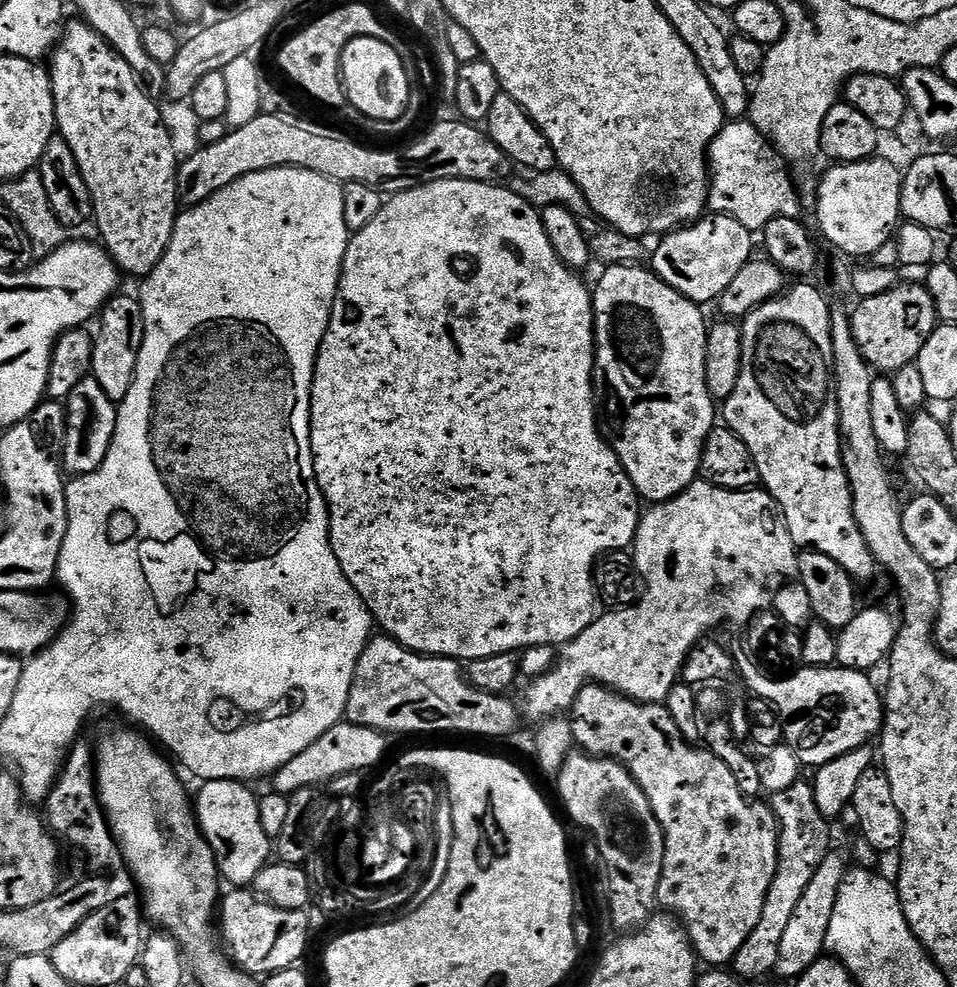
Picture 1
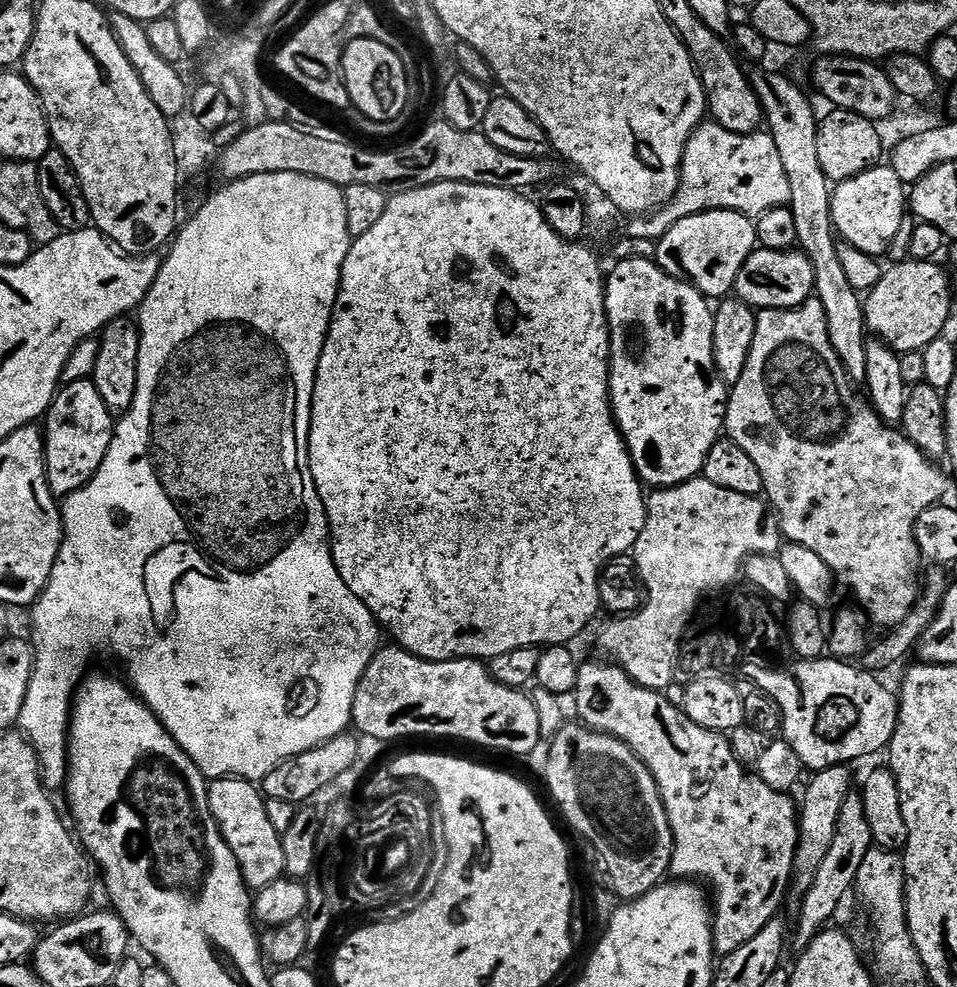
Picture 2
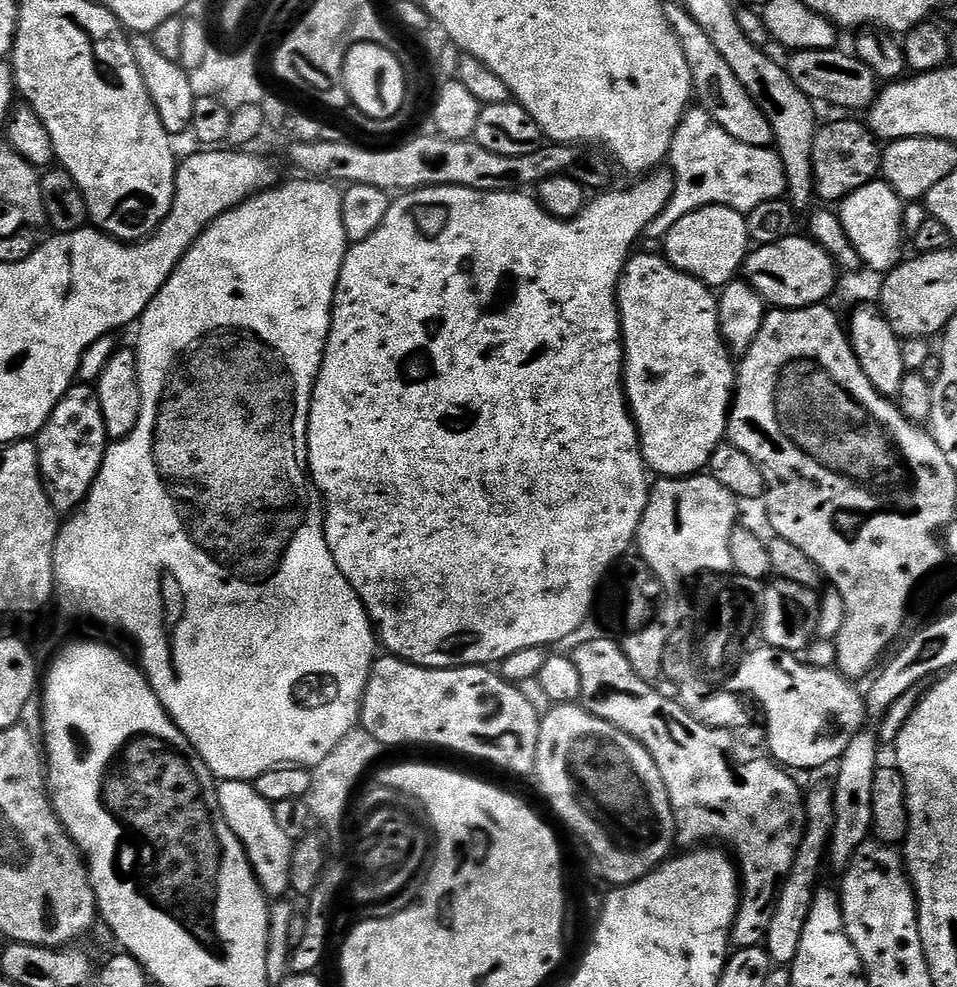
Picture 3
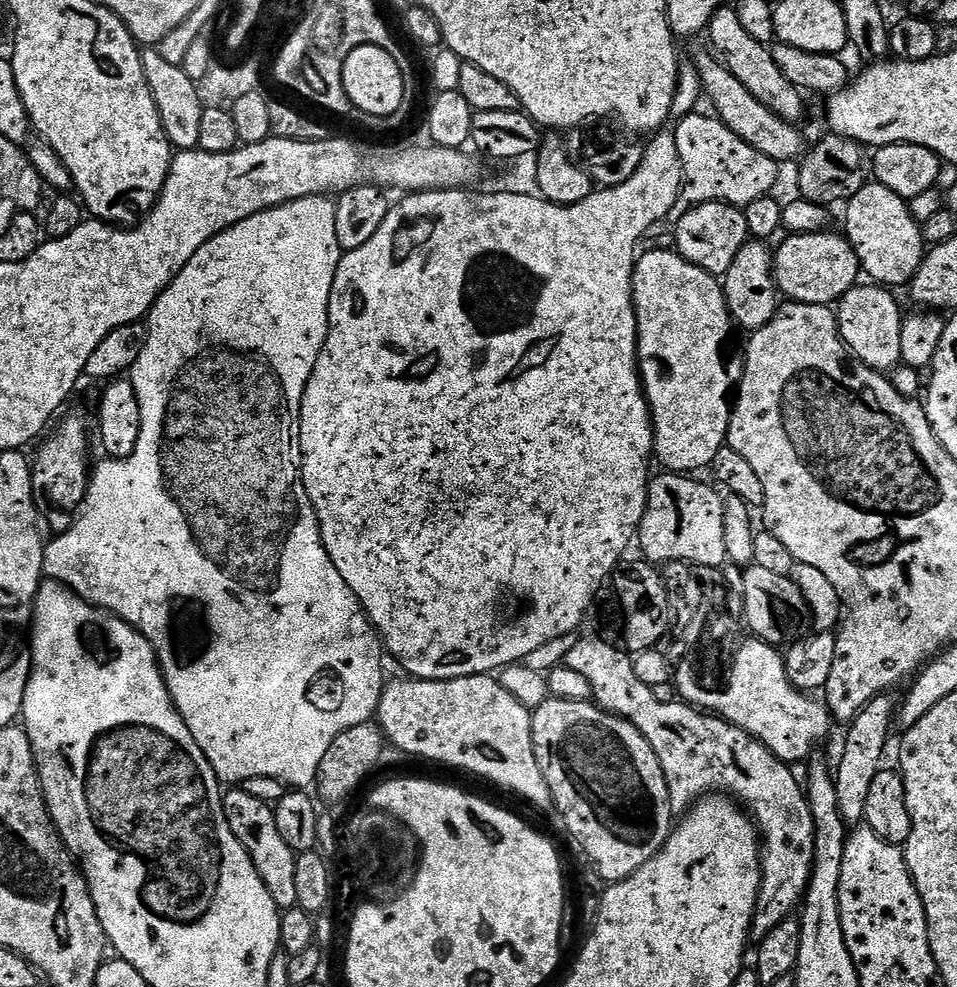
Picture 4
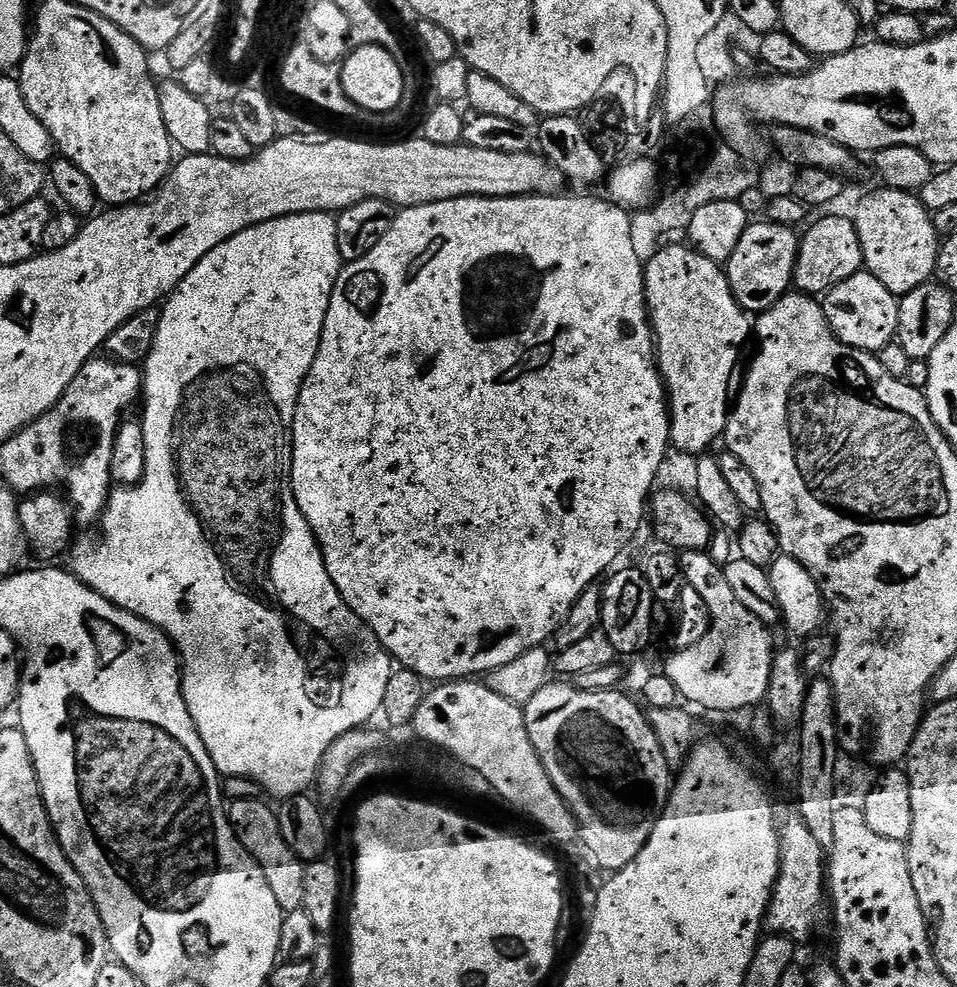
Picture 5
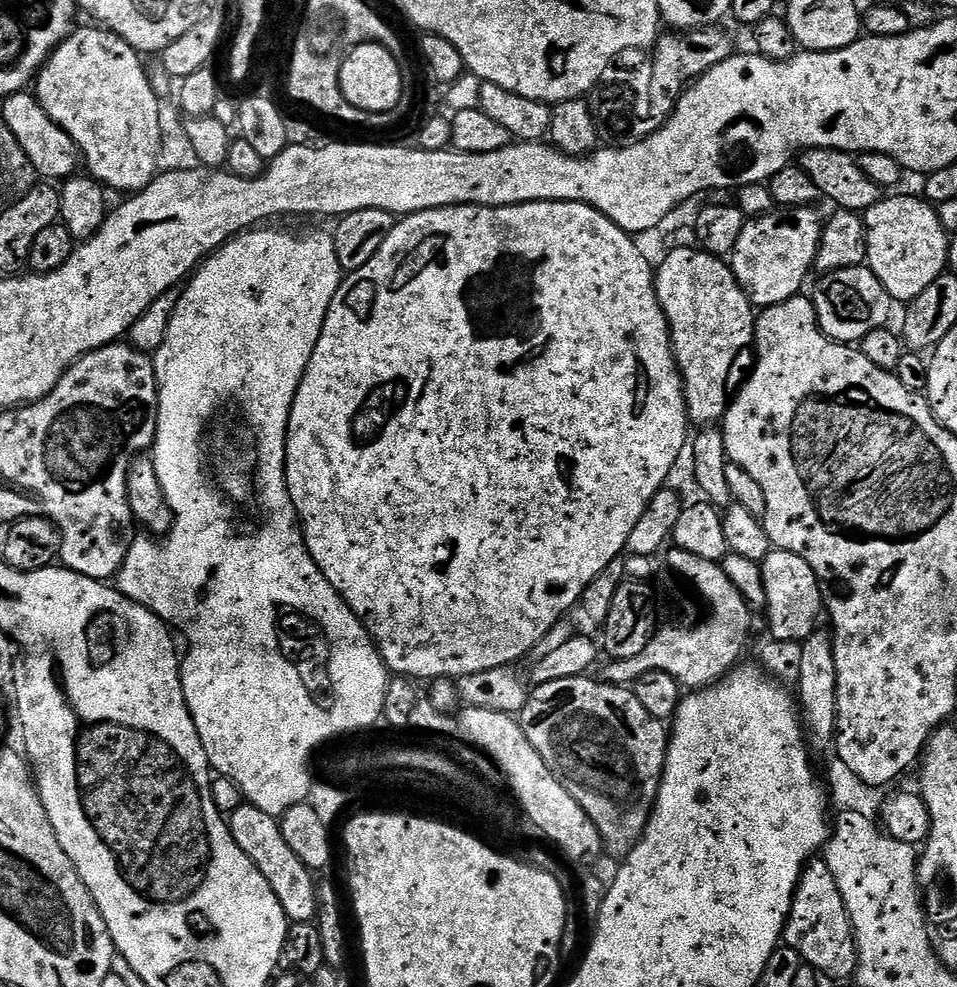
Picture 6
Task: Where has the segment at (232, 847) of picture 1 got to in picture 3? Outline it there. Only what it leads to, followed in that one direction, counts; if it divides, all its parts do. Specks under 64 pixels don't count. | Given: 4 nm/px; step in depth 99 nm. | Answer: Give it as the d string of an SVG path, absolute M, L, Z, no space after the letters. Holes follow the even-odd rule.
M221 780L216 793L222 818L226 818L226 826L234 830L238 842L242 842L264 895L269 898L287 897L284 895L290 892L290 858L294 842L278 827L271 802L258 794L255 783L246 780Z

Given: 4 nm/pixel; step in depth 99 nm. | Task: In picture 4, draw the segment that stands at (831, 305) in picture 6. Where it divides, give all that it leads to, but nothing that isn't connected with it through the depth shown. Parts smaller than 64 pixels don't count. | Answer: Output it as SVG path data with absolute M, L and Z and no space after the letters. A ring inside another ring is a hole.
M860 282L839 300L838 307L835 309L836 319L840 321L840 338L847 344L849 352L866 366L883 373L887 373L901 363L902 322L904 321L899 302L888 292L891 291L887 287L875 282Z

